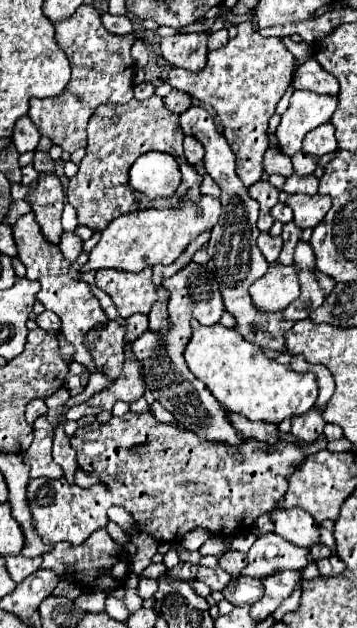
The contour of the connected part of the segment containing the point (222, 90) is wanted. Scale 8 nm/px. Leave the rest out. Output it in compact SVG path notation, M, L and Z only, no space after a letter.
M252 21L238 23L238 35L226 47L208 53L206 67L200 71L186 71L172 67L168 83L210 105L220 123L222 135L236 155L236 173L246 187L260 181L264 167L262 159L268 151L268 119L276 113L276 105L292 83L292 53L278 37L262 37Z

